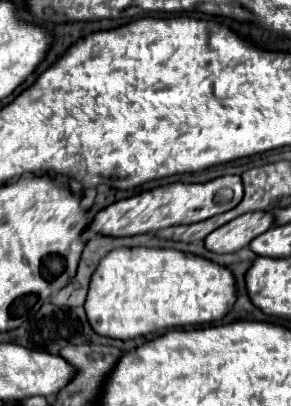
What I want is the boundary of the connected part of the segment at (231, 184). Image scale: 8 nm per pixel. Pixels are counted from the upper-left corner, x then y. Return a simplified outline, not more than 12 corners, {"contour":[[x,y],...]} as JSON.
{"contour":[[241,176],[175,182],[103,208],[89,230],[135,236],[235,208]]}

